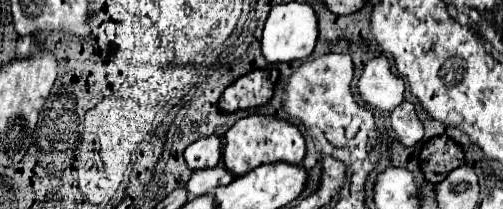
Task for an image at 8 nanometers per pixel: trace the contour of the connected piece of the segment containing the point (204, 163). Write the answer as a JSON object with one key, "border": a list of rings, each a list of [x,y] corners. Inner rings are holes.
{"border":[[[207,136],[185,150],[185,164],[191,170],[203,170],[213,168],[221,160],[221,140],[217,136]]]}

